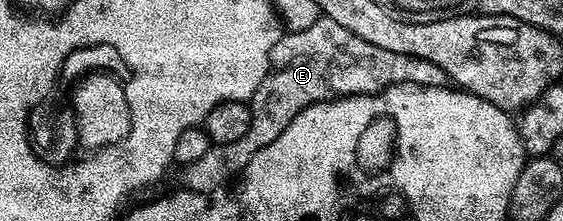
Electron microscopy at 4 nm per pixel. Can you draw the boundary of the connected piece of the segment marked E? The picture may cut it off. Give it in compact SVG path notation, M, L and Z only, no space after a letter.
M325 18L318 19L308 30L287 31L276 42L270 63L271 70L264 82L260 82L252 101L252 126L248 126L248 134L243 134L237 142L211 144L207 152L194 156L182 172L183 189L203 194L225 189L231 181L241 176L248 162L252 162L252 154L264 150L268 142L276 142L276 138L288 130L292 118L296 118L296 114L300 114L300 110L309 104L337 100L339 96L377 92L388 84L401 81L407 73L416 84L440 86L448 80L440 66L432 66L432 62L424 62L415 56L380 50L380 46L364 42L359 36L344 30L344 26Z

